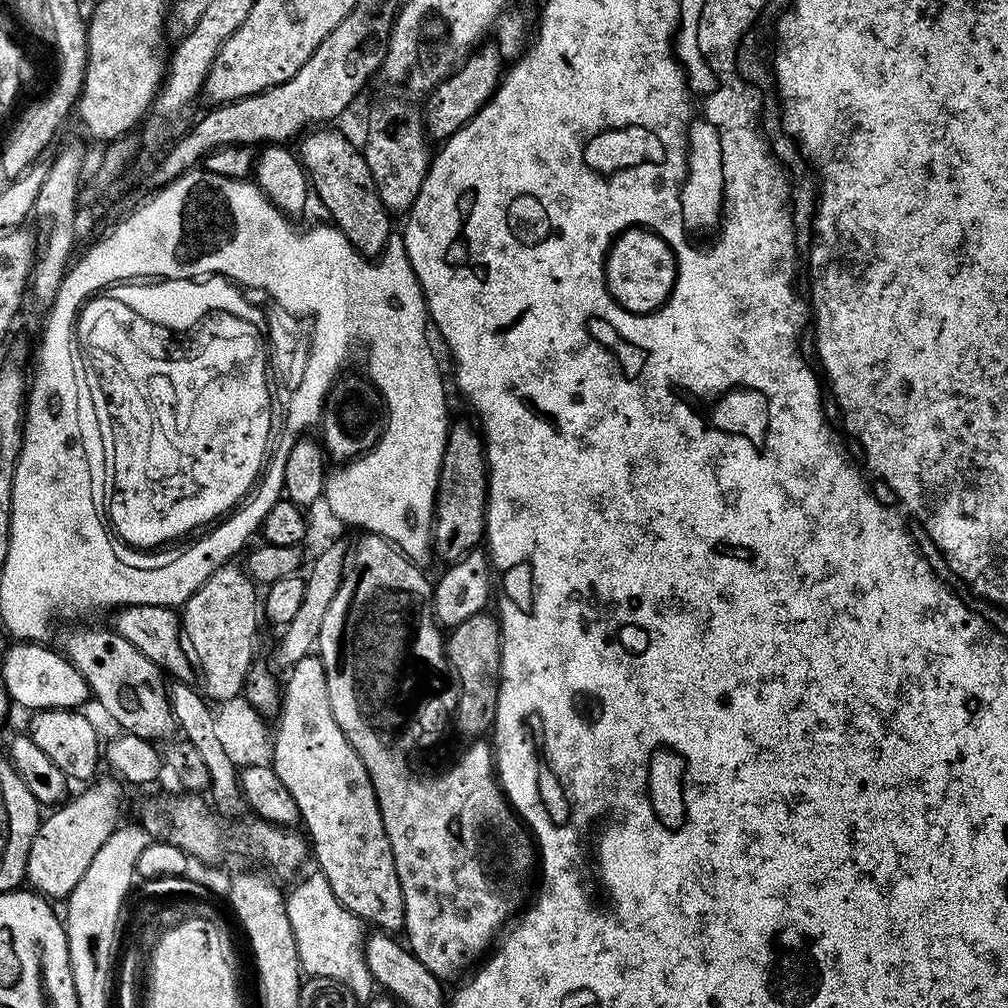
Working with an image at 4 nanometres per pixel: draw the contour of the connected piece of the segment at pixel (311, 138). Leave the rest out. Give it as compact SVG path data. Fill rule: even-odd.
M324 126L319 130L309 131L299 141L299 144L301 143L300 150L298 149L299 161L304 165L304 171L308 173L315 197L317 194L323 206L334 218L335 227L360 255L368 259L377 259L392 235L391 215L379 198L363 151L357 145L355 148L342 133L331 132L328 128L331 127Z

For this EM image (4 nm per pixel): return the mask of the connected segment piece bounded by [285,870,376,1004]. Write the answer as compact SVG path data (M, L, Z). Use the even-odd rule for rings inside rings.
M313 872L285 897L301 971L309 977L332 977L342 982L354 993L359 1003L366 1004L373 997L372 990L375 990L376 986L364 954L365 923L348 908L341 906L324 872Z

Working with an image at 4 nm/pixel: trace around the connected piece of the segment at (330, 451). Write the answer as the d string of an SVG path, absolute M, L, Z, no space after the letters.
M363 375L340 378L332 385L324 407L324 436L322 444L327 455L336 462L347 462L361 454L367 454L380 443L386 427L386 409L380 389Z

